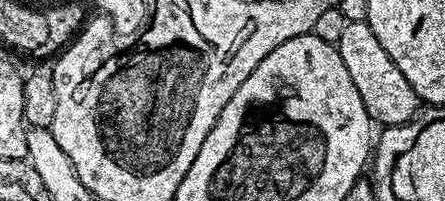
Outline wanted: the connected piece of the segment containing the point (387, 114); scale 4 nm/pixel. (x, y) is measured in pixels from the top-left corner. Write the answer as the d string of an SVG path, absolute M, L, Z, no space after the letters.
M367 21L348 22L342 28L342 36L338 43L342 56L342 64L346 64L346 72L350 72L350 80L354 80L354 88L358 88L358 96L362 96L362 104L366 104L366 112L371 116L373 123L381 127L401 126L416 117L422 103L410 88L410 80L398 72L398 64L390 60L386 48L378 44L378 36L368 27Z

